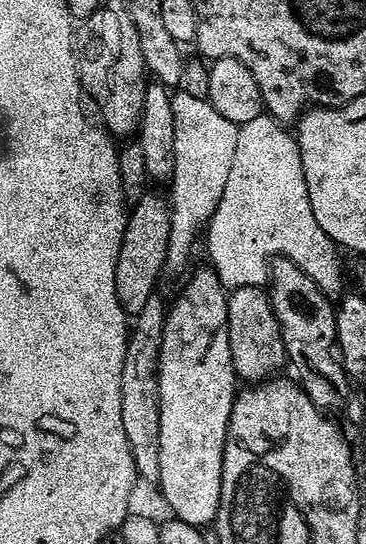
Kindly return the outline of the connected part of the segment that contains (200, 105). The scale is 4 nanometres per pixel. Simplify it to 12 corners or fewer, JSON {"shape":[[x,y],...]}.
{"shape":[[173,97],[181,206],[169,262],[185,262],[223,196],[238,123]]}

